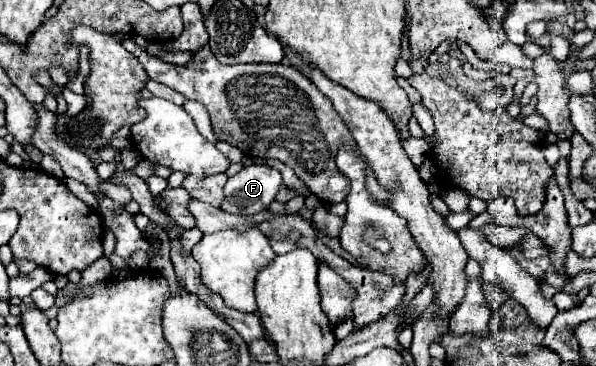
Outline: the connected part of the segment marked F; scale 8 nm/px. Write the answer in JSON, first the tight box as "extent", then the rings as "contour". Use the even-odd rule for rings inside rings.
{"extent":[222,166,282,216],"contour":[[[244,166],[236,176],[228,178],[224,184],[226,202],[222,210],[240,216],[252,216],[268,208],[280,190],[282,178],[280,172],[268,166]]]}

